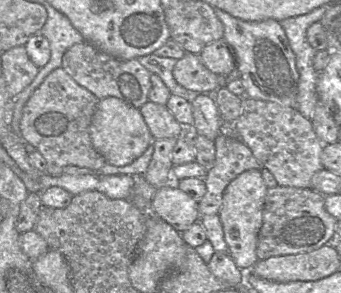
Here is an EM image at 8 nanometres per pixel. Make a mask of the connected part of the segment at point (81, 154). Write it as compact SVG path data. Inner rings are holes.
M61 67L53 70L33 92L23 108L20 136L46 160L48 175L59 177L67 166L99 170L107 163L94 148L90 124L99 99L80 86Z

